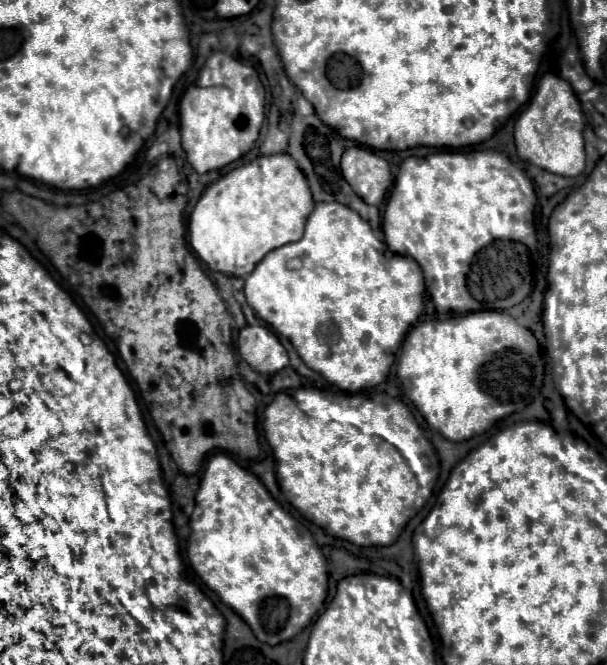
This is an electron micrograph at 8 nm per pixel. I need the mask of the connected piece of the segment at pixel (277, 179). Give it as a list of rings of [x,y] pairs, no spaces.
[[[289,154],[257,156],[253,162],[231,170],[227,176],[207,186],[189,218],[189,244],[208,269],[245,278],[255,270],[265,254],[289,242],[297,242],[303,236],[305,222],[313,206],[315,202],[305,174],[297,168],[297,162]]]

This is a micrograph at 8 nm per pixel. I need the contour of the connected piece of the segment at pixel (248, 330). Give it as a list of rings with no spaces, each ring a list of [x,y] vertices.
[[[245,326],[239,332],[239,354],[261,374],[275,374],[289,364],[279,338],[265,326]]]

